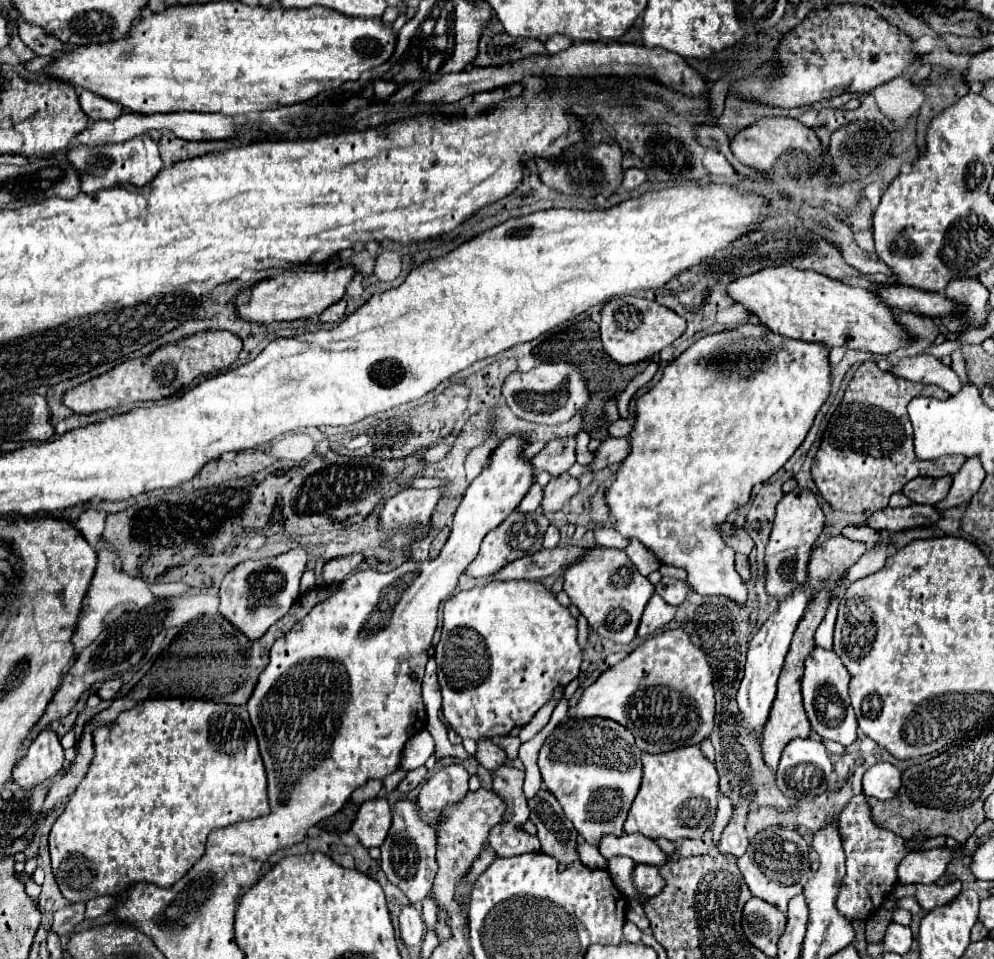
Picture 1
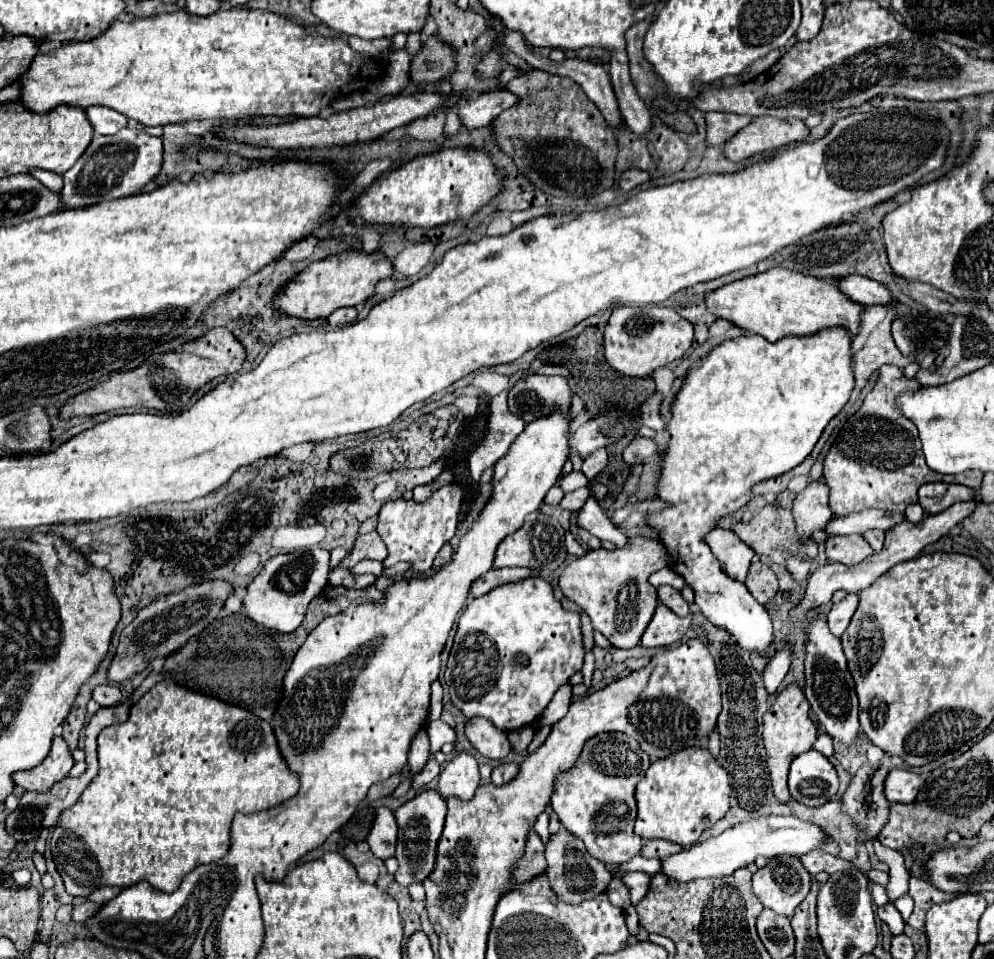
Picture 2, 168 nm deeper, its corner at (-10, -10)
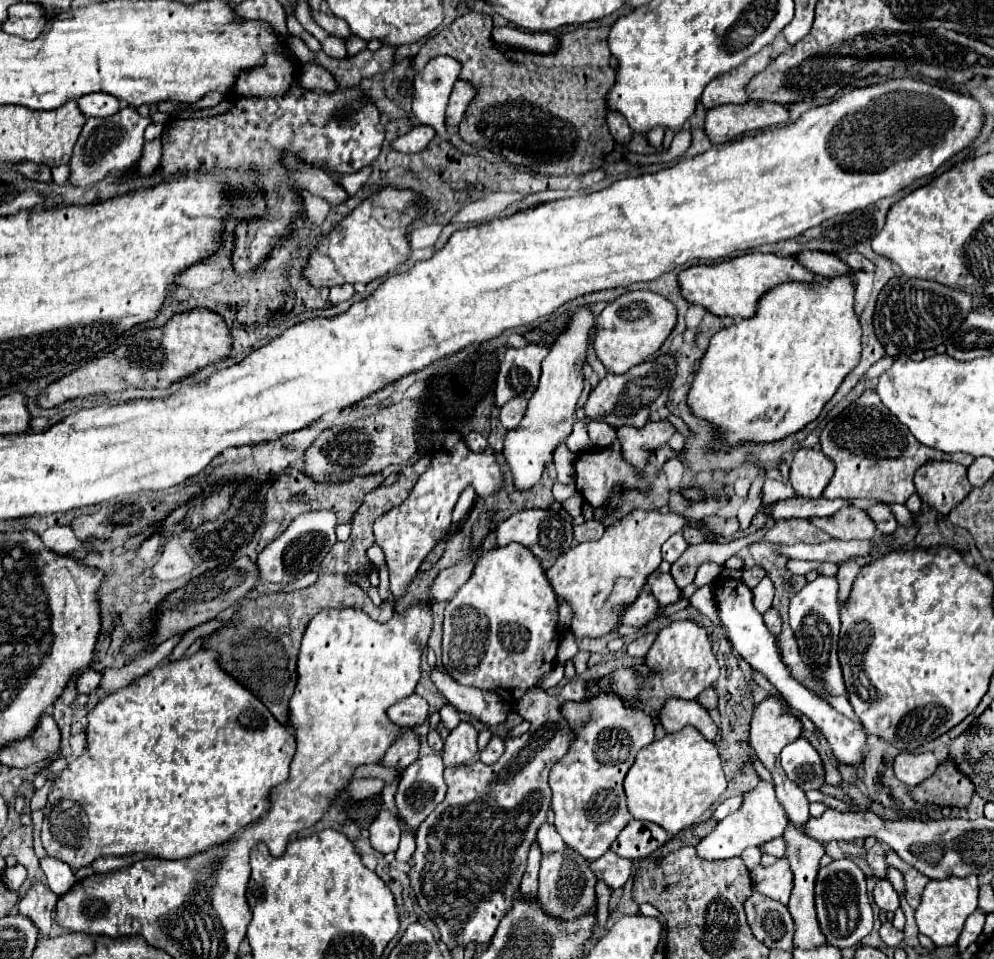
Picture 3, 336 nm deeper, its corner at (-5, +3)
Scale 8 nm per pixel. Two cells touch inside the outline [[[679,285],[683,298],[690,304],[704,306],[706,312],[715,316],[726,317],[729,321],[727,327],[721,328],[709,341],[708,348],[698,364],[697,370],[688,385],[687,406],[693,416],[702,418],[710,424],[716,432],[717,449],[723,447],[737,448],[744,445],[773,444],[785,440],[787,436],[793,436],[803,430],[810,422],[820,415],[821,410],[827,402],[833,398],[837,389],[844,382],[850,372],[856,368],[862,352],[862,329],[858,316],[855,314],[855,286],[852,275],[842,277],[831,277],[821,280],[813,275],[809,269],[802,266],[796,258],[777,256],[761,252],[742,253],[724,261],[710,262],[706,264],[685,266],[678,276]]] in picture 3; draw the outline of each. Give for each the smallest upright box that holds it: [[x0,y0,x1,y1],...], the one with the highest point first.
[[678,252,820,321],[687,275,862,449]]

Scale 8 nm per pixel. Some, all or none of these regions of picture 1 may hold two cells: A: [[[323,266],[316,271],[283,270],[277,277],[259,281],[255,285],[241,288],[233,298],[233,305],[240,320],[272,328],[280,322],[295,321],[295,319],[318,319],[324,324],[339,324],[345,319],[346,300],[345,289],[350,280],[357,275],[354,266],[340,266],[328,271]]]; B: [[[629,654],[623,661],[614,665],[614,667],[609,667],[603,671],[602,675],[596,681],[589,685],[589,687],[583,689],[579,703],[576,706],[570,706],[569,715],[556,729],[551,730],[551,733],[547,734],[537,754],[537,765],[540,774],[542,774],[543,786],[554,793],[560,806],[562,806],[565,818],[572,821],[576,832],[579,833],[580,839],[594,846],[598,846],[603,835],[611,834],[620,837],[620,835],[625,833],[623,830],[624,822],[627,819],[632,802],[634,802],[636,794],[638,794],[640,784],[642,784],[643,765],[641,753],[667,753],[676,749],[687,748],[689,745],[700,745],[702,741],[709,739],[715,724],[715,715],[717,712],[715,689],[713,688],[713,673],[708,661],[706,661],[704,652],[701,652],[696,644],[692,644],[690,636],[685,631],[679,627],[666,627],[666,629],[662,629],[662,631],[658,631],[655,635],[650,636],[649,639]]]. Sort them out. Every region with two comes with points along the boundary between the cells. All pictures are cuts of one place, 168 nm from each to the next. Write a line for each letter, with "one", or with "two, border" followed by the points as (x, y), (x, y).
A: two, border (343, 298), (339, 298), (330, 304), (317, 318)
B: two, border (568, 716), (605, 716), (613, 719), (631, 733), (635, 743), (643, 751)

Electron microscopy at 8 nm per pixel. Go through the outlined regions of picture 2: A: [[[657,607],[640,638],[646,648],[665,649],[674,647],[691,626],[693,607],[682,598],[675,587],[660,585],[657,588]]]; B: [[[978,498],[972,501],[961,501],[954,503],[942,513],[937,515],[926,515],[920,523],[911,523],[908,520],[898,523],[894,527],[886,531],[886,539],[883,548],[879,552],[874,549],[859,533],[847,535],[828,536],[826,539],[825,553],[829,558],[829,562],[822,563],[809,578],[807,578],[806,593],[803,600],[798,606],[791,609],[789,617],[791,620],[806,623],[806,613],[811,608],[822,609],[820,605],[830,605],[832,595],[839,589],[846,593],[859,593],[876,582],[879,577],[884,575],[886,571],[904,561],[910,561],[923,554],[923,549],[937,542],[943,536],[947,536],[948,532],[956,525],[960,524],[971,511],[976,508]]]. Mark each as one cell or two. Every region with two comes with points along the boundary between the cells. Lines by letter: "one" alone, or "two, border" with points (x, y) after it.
A: two, border (658, 602), (661, 602), (680, 616), (684, 616), (692, 611)
B: two, border (875, 552), (854, 564), (846, 565), (841, 562), (829, 562)

